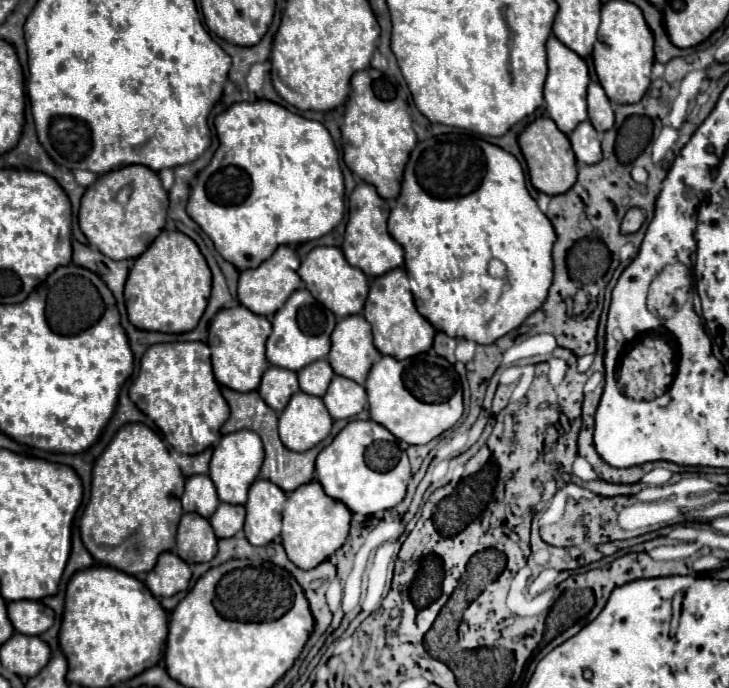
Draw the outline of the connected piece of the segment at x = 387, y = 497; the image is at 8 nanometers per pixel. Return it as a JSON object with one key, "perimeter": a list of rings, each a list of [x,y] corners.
{"perimeter":[[[352,420],[318,454],[316,474],[330,498],[344,502],[356,514],[374,514],[402,502],[410,482],[410,462],[388,428],[372,420]]]}

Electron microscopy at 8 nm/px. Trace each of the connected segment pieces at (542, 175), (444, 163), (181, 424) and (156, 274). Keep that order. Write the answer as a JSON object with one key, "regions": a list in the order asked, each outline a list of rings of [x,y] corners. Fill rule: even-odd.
{"regions":[[[[544,116],[536,118],[532,124],[526,126],[526,130],[520,134],[518,142],[520,142],[520,150],[522,150],[526,164],[528,164],[530,182],[536,190],[550,194],[550,196],[556,196],[556,194],[568,192],[574,186],[574,182],[576,182],[576,156],[572,152],[568,136],[558,130],[556,122],[552,122],[550,118],[544,118]]],[[[450,132],[416,144],[406,164],[402,192],[390,210],[388,232],[404,248],[406,272],[424,292],[420,314],[436,328],[436,334],[446,332],[452,338],[494,344],[504,334],[516,330],[548,296],[554,272],[552,246],[556,242],[552,222],[540,212],[536,200],[530,196],[524,170],[516,156],[476,134]],[[492,258],[506,264],[506,278],[488,274]],[[506,282],[510,282],[510,290],[504,290]],[[482,294],[486,294],[484,304],[478,302]]],[[[207,338],[206,342],[160,342],[160,344],[152,344],[152,346],[144,352],[144,356],[142,356],[140,374],[138,374],[138,378],[134,380],[134,384],[130,386],[130,392],[128,392],[128,394],[130,394],[130,400],[132,400],[148,418],[154,420],[156,430],[160,432],[160,436],[164,438],[164,442],[166,442],[168,446],[172,446],[172,448],[178,450],[178,452],[182,450],[182,454],[200,454],[200,452],[204,452],[206,448],[210,448],[210,446],[214,444],[214,440],[220,436],[220,426],[228,420],[228,402],[224,402],[224,396],[222,396],[222,392],[220,392],[222,387],[224,386],[218,386],[218,382],[216,382],[216,378],[214,378],[214,374],[212,374],[212,364],[210,364],[210,350],[208,350]]],[[[162,230],[160,236],[148,246],[144,254],[140,254],[128,274],[126,282],[126,308],[130,322],[140,330],[158,330],[158,332],[188,332],[194,330],[200,322],[212,288],[210,268],[192,238],[178,230]]]]}

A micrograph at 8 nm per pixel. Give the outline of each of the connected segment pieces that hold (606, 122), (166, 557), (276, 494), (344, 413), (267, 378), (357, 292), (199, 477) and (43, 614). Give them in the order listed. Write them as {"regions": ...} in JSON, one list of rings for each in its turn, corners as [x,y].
{"regions":[[[[600,84],[588,86],[588,114],[596,132],[606,132],[614,126],[614,112],[610,110],[610,100]]],[[[164,552],[160,554],[154,570],[148,572],[146,586],[156,598],[160,596],[164,598],[186,590],[190,578],[192,578],[190,566],[176,552]]],[[[258,478],[248,492],[244,533],[248,542],[254,546],[264,546],[280,534],[280,512],[286,502],[284,490],[274,482]]],[[[336,376],[332,378],[328,392],[322,400],[334,420],[354,418],[358,412],[362,412],[366,404],[366,390],[350,378]]],[[[270,366],[260,382],[260,396],[264,398],[264,402],[268,402],[268,406],[272,406],[272,410],[282,412],[290,400],[292,394],[296,394],[298,388],[298,378],[296,372],[292,370],[284,370],[278,366]]],[[[320,246],[314,248],[300,264],[300,278],[304,280],[306,288],[312,292],[312,296],[322,302],[328,310],[332,310],[338,318],[350,316],[350,314],[360,314],[364,308],[364,302],[368,298],[369,281],[360,270],[354,268],[346,262],[344,254],[336,246]]],[[[194,474],[186,480],[186,490],[182,494],[184,512],[196,512],[204,518],[210,518],[220,504],[214,482],[206,474]]],[[[8,602],[8,616],[16,632],[38,636],[54,624],[54,610],[42,602]]]]}

